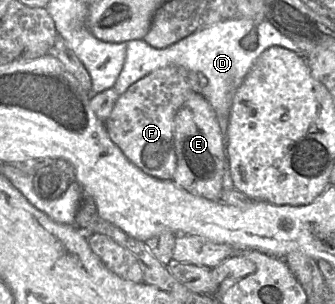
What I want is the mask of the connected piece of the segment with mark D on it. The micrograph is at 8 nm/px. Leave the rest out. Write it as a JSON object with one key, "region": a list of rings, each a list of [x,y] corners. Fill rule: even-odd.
{"region":[[[238,18],[220,21],[203,27],[165,48],[154,48],[143,39],[130,40],[126,42],[124,64],[113,88],[121,95],[145,75],[169,65],[179,65],[188,70],[200,72],[207,79],[202,96],[214,109],[219,128],[224,135],[235,91],[260,54],[271,46],[288,49],[304,59],[307,56],[290,38],[281,34],[266,19],[256,21]]]}

